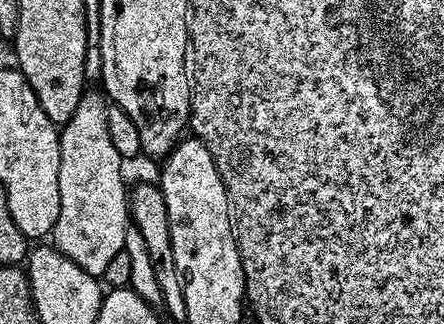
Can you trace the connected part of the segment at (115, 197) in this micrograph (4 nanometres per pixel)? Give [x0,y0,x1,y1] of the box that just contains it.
[50,91,130,279]

